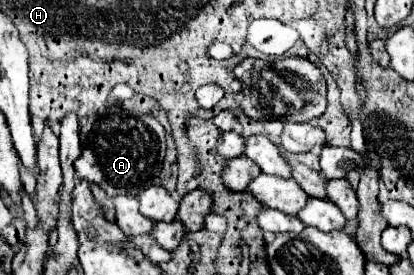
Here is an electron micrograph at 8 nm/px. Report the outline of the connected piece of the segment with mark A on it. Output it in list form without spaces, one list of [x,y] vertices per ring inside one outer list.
[[[121,107],[107,109],[99,117],[89,117],[85,121],[85,127],[81,127],[81,147],[83,153],[79,161],[75,161],[75,171],[79,179],[85,179],[89,183],[97,183],[109,197],[117,195],[139,195],[147,185],[153,185],[161,173],[163,157],[165,157],[165,129],[161,123],[149,115],[139,115]]]

